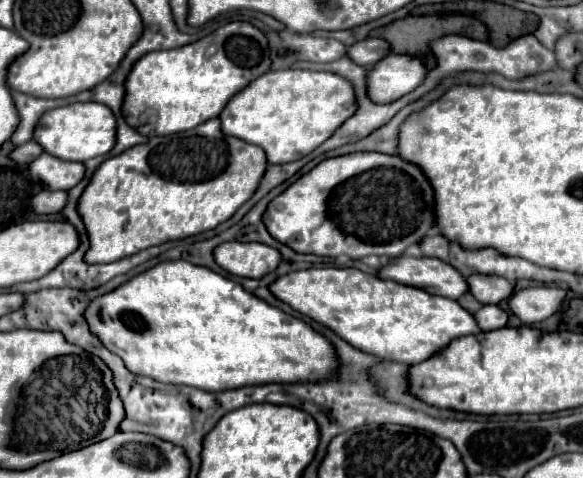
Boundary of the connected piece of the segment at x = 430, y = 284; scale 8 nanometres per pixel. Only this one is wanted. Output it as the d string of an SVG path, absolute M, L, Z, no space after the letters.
M412 245L393 264L379 270L379 278L407 286L417 286L429 294L459 300L469 292L467 278L439 258L419 256L419 246Z

